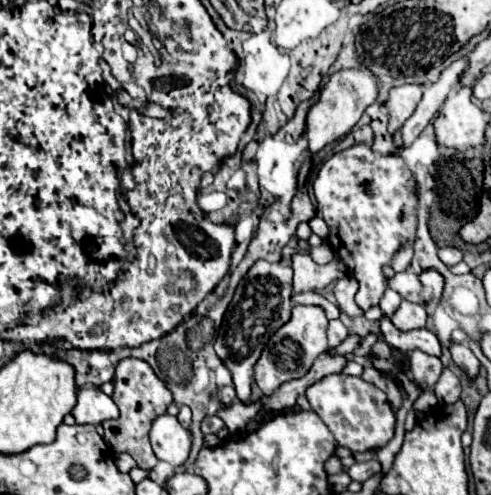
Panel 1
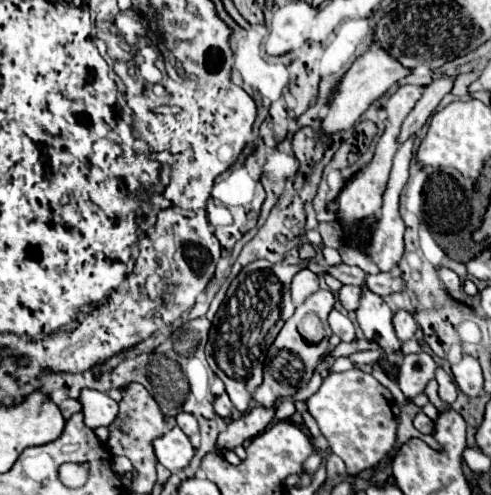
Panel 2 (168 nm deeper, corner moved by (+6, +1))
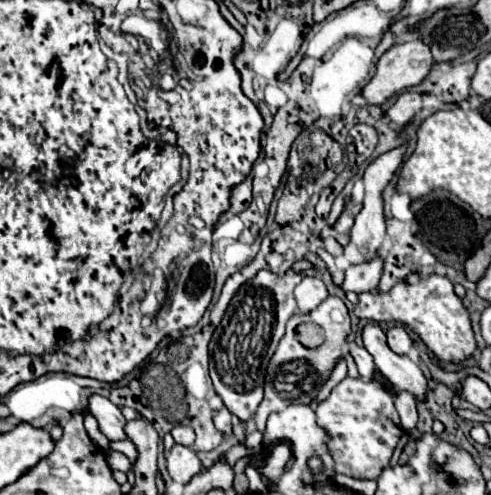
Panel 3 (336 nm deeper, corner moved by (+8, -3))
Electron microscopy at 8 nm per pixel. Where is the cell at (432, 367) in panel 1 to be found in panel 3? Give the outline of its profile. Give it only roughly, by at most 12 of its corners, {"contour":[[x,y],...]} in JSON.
{"contour":[[410,391],[396,393],[396,409],[404,431],[418,421]]}

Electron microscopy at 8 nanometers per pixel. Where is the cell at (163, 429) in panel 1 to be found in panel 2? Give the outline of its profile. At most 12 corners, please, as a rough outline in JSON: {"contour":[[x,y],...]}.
{"contour":[[180,427],[156,439],[160,465],[172,473],[188,467],[194,447]]}

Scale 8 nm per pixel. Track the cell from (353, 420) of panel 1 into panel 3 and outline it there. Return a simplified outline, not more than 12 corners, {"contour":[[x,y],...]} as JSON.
{"contour":[[342,379],[316,407],[336,471],[376,479],[400,437],[394,397]]}

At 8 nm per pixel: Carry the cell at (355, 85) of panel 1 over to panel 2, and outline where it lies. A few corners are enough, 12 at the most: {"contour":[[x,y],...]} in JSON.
{"contour":[[374,43],[330,99],[324,133],[350,129],[410,69]]}

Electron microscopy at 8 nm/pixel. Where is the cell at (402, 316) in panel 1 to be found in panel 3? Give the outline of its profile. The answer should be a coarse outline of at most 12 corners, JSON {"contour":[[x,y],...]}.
{"contour":[[402,325],[386,331],[390,349],[406,355],[412,339]]}

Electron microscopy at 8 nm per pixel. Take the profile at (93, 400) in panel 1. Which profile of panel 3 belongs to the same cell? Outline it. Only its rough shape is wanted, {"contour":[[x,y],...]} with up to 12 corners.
{"contour":[[92,395],[88,411],[110,439],[126,439],[118,405]]}

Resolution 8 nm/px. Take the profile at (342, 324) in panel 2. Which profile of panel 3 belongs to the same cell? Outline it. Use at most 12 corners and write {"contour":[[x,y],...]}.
{"contour":[[348,343],[360,377],[374,375],[372,355],[358,343]]}

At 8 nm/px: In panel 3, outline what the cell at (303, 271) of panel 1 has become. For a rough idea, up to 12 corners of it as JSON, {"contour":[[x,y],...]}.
{"contour":[[304,277],[294,289],[298,311],[310,313],[328,297],[320,279]]}

